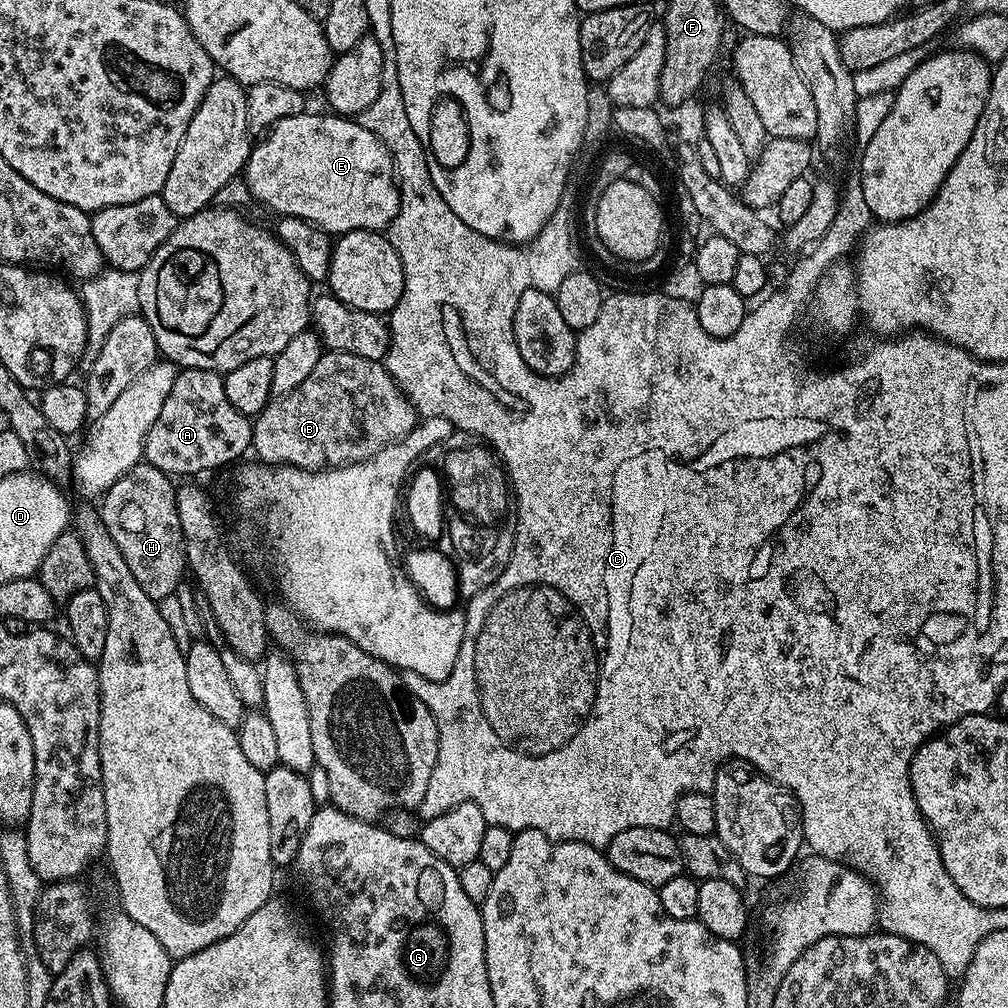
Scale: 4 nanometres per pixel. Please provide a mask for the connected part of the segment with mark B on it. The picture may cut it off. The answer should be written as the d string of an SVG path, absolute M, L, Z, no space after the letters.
M325 351L320 357L318 366L314 366L314 370L310 370L306 382L302 382L302 386L298 386L294 390L290 390L290 394L273 399L267 407L263 408L260 415L255 417L252 425L252 446L251 451L257 452L259 459L263 463L273 466L291 466L293 468L306 468L309 470L323 470L325 468L341 468L347 464L357 464L363 460L368 460L374 454L378 454L386 446L399 442L403 436L410 434L410 430L414 430L414 426L418 423L418 413L412 407L411 400L404 395L404 391L394 382L394 378L388 372L387 367L379 360L371 360L370 358L358 358L358 354L350 354L349 352L329 352Z

